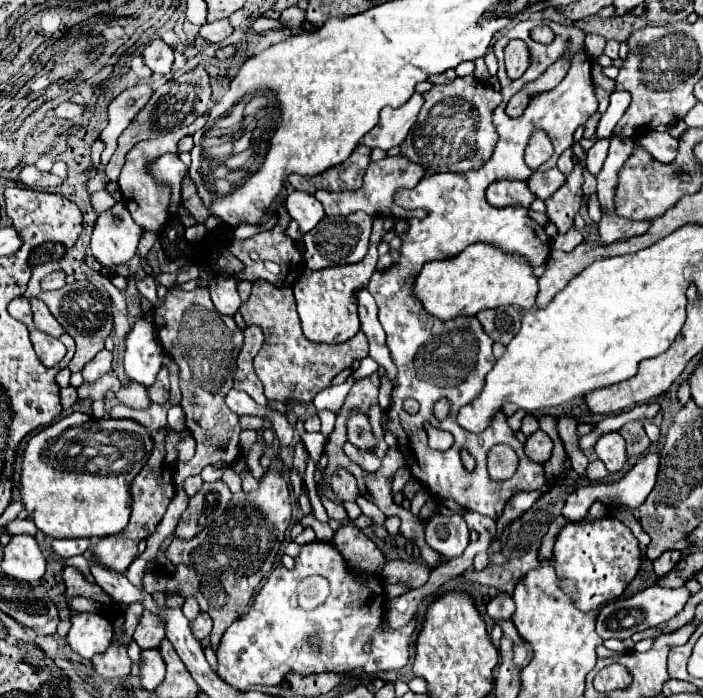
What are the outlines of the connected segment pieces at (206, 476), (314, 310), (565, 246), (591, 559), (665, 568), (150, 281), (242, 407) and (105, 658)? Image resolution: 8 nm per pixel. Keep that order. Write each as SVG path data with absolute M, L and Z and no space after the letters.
M207 466L205 467L200 476L204 482L214 482L222 478L224 467Z
M374 218L372 238L370 238L370 252L364 256L362 262L350 264L350 266L332 266L324 270L310 270L306 268L298 282L294 284L294 296L298 304L298 314L302 320L304 336L312 342L336 342L338 336L354 336L360 330L358 312L356 312L356 290L364 288L370 280L370 276L376 270L378 260L378 242L384 232L392 228L392 218Z
M570 228L564 236L558 234L554 240L552 240L552 246L558 248L558 250L564 250L564 252L570 252L574 246L578 246L582 242L582 234L576 230L576 228Z
M612 516L596 522L566 524L556 538L552 556L556 560L556 572L562 576L562 590L572 594L576 606L584 612L618 598L640 568L638 540L628 526Z
M668 550L668 552L664 552L662 556L658 556L656 560L654 560L654 572L658 574L658 576L664 576L666 572L670 572L674 566L676 566L676 562L682 558L682 552L680 550Z
M146 276L146 278L142 278L138 284L138 292L144 296L144 298L148 298L152 304L156 304L158 302L158 294L156 294L156 282L154 282L154 278L152 276Z
M234 388L226 394L226 404L238 416L244 416L244 414L248 414L248 416L266 416L268 414L268 408L258 406L246 392L240 392L240 390L234 390Z
M112 642L106 652L92 658L94 670L104 678L126 678L132 670L128 648L120 642Z

